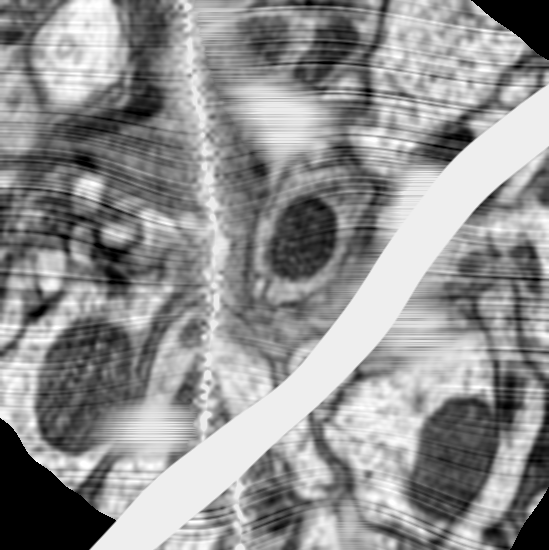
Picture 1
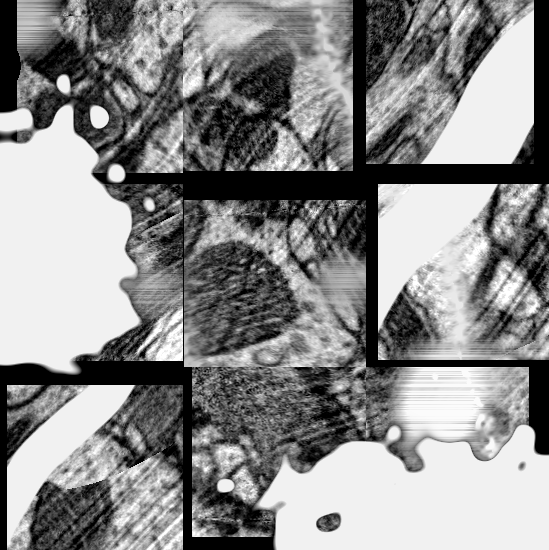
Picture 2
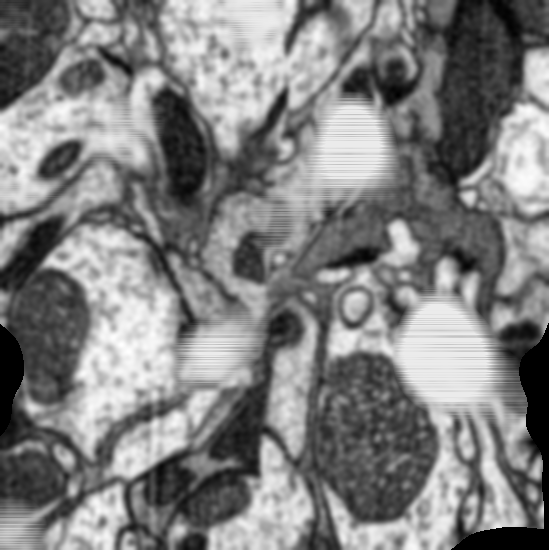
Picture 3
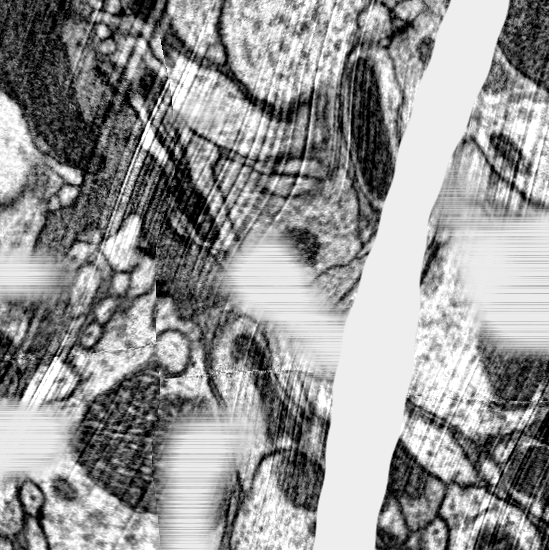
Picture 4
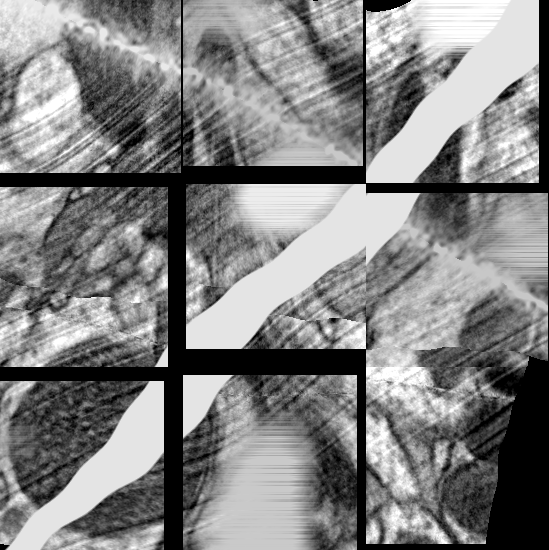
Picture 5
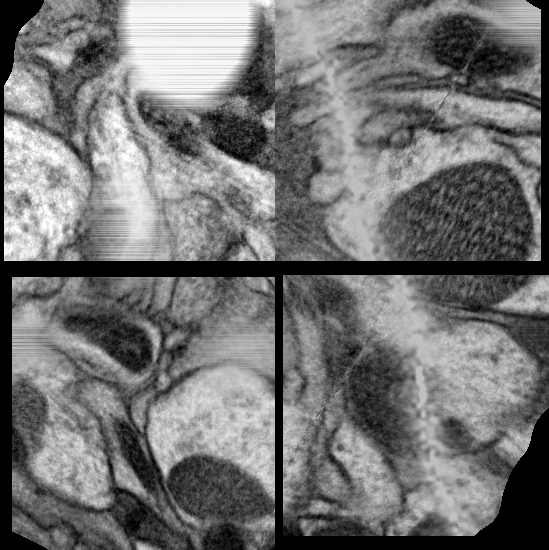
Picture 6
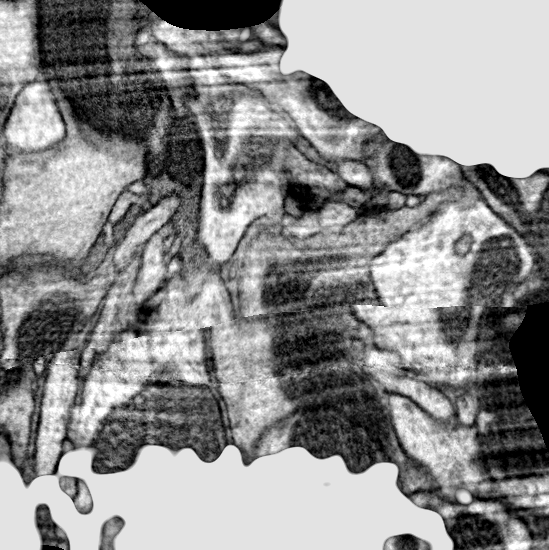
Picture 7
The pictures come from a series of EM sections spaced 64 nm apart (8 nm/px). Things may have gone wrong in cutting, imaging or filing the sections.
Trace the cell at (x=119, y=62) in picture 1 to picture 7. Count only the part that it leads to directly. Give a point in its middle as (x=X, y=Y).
(x=38, y=119)

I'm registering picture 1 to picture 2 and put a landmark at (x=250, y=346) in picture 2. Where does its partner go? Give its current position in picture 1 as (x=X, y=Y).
(x=35, y=417)

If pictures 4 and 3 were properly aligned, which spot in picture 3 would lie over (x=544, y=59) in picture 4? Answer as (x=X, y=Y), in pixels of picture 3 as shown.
(x=11, y=65)

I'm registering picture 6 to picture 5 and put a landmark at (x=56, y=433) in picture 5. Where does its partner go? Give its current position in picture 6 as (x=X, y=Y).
(x=475, y=215)

